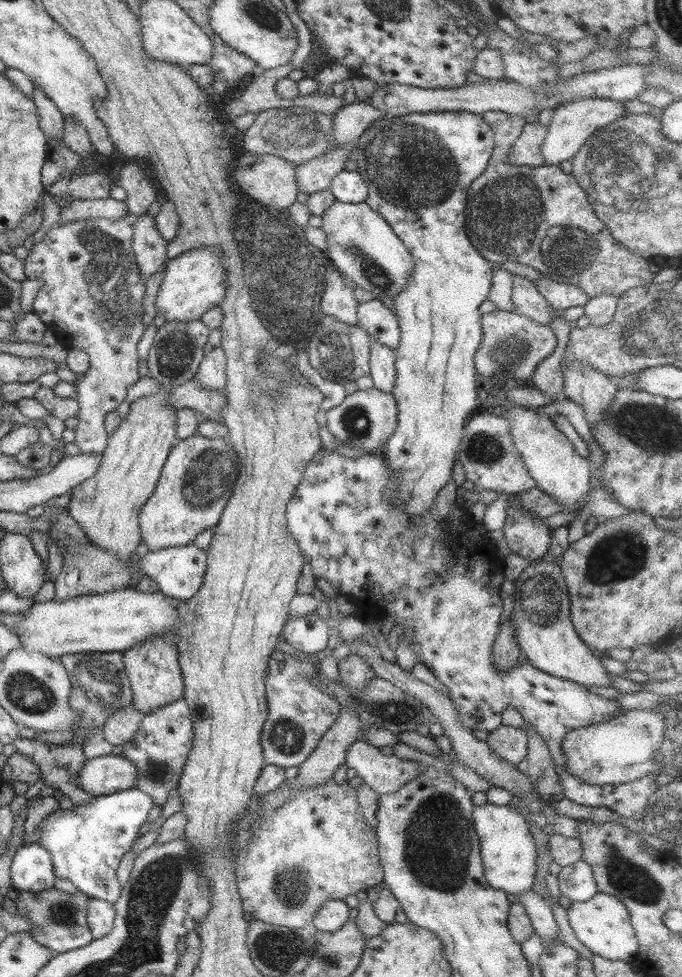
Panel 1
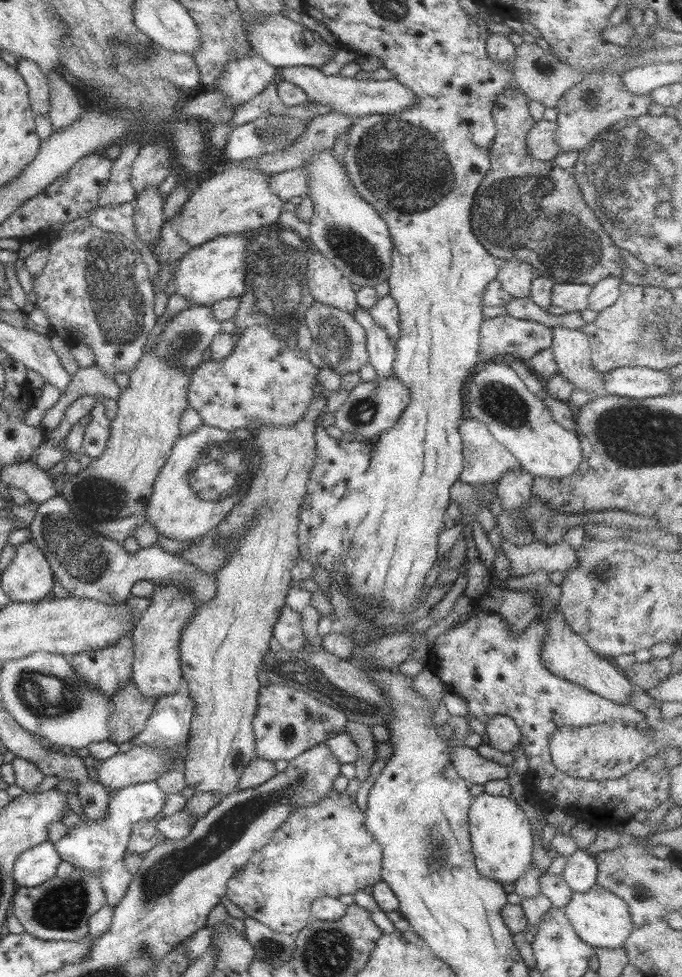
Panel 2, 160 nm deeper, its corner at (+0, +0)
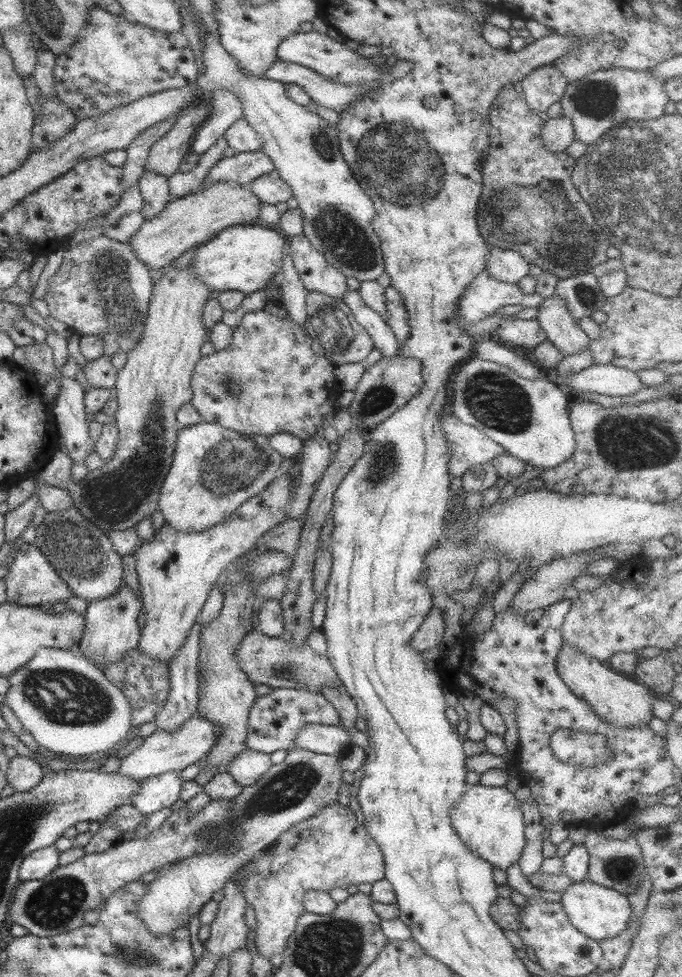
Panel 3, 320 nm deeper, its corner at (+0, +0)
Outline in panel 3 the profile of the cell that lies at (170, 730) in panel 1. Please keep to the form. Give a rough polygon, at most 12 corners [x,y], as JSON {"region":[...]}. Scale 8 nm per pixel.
{"region":[[200,621],[169,664],[168,701],[154,720],[178,730],[198,712]]}

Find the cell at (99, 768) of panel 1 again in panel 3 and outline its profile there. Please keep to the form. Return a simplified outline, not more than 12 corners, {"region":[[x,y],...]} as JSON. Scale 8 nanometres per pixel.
{"region":[[198,714],[156,729],[118,773],[142,779],[204,759],[221,726]]}

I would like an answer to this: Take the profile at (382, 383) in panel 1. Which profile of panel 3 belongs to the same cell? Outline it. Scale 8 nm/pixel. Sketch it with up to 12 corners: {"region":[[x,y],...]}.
{"region":[[358,290],[342,299],[372,337],[390,358],[400,341],[392,327],[364,302]]}

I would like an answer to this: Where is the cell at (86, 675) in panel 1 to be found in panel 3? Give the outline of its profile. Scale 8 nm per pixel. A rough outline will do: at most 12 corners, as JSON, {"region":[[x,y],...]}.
{"region":[[141,593],[88,604],[77,649],[102,670],[139,645]]}

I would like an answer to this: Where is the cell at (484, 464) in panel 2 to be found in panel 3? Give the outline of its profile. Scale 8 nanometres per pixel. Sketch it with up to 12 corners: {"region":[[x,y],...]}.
{"region":[[444,417],[448,475],[491,463],[504,448],[474,426]]}

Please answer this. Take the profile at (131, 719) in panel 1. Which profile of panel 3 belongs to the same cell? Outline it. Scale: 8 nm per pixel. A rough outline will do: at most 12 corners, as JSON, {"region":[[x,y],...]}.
{"region":[[130,649],[103,668],[129,699],[132,728],[155,720],[170,666]]}

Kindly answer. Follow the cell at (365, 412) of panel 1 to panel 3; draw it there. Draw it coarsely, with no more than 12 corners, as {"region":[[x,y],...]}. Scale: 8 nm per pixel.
{"region":[[399,352],[364,371],[348,408],[366,431],[423,388],[421,360]]}

